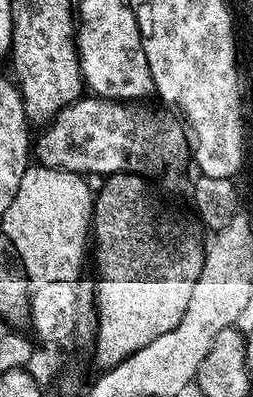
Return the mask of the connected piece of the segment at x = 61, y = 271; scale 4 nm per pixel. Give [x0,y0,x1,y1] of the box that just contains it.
[24,170,94,283]

